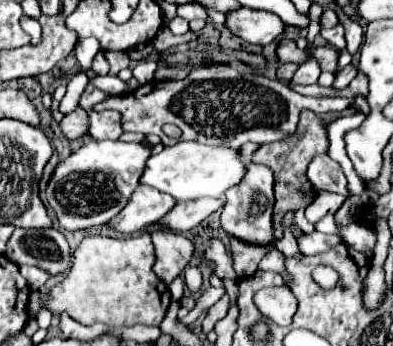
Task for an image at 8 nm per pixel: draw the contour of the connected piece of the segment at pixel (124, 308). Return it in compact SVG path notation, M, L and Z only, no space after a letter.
M147 232L129 238L87 236L81 240L73 254L69 276L59 282L49 296L31 292L29 308L33 310L33 316L37 316L39 306L45 304L53 314L67 312L71 318L85 326L97 322L109 326L159 326L165 318L171 296L167 286L153 274L153 262L153 242Z

